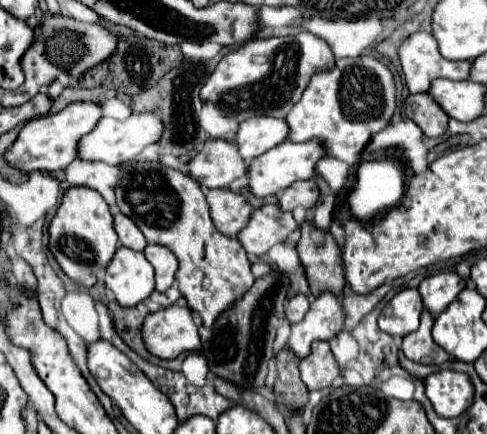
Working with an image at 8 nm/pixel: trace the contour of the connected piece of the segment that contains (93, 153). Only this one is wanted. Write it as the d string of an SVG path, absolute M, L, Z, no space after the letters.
M132 113L124 121L118 121L118 119L112 119L112 117L102 117L98 121L96 129L92 129L92 133L88 133L80 139L78 159L102 161L102 163L108 163L108 165L120 165L120 163L132 161L142 153L144 147L148 147L150 143L156 143L160 139L162 129L164 129L162 121L154 113Z

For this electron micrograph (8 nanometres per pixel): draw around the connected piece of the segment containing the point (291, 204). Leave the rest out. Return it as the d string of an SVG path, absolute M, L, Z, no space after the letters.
M296 181L296 185L290 185L288 189L282 191L282 199L278 195L278 205L284 211L294 211L296 207L304 207L310 209L316 205L320 197L320 189L316 185L316 181Z

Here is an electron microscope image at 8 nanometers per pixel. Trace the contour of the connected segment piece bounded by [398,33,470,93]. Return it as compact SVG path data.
M414 33L398 47L402 73L410 93L424 93L432 79L446 77L464 81L468 77L470 61L448 61L440 55L432 33Z

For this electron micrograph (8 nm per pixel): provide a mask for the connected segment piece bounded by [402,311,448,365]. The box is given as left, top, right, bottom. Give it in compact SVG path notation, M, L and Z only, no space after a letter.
M422 311L420 327L412 333L408 333L402 341L402 351L408 359L422 363L422 365L442 365L448 361L448 353L434 343L430 331L432 331L434 319L428 311Z

